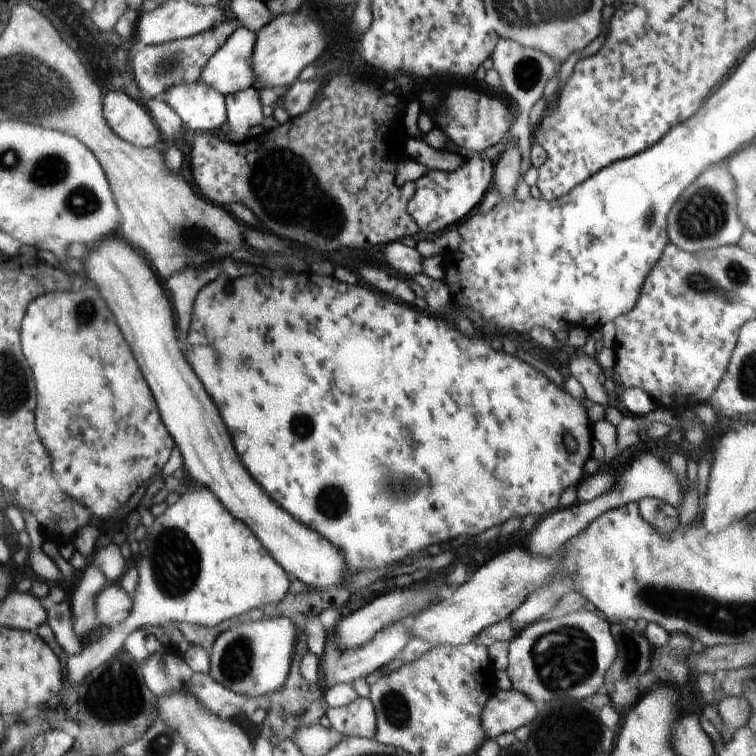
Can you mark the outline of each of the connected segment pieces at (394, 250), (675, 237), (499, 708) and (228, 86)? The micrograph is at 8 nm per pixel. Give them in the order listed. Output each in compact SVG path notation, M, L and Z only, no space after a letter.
M401 241L385 245L383 255L392 272L404 274L407 278L413 278L416 273L420 273L420 264L424 259L417 249L407 247Z
M727 162L703 170L667 214L670 243L691 253L736 245L744 231L745 226L737 213L736 185Z
M497 690L481 710L481 727L488 739L494 740L504 733L530 724L536 716L537 706L521 692Z
M236 28L204 65L197 82L213 88L224 98L255 86L251 68L255 40L256 35L250 29Z

